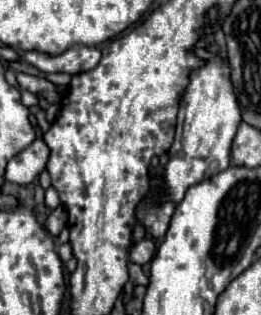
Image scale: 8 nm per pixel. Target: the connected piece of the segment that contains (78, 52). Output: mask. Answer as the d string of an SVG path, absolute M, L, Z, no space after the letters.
M72 46L58 56L46 56L42 52L22 52L20 60L32 64L44 74L52 72L66 72L66 74L80 74L92 70L100 62L100 50L90 46Z

